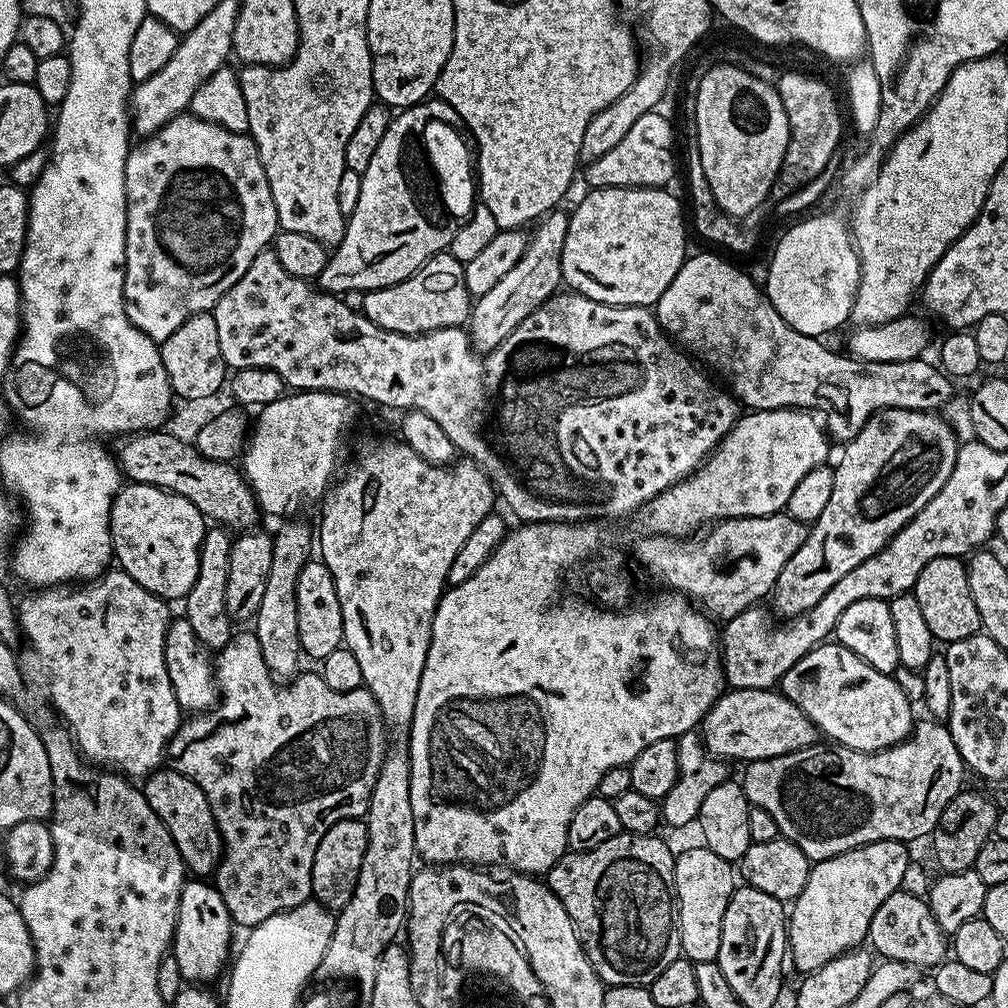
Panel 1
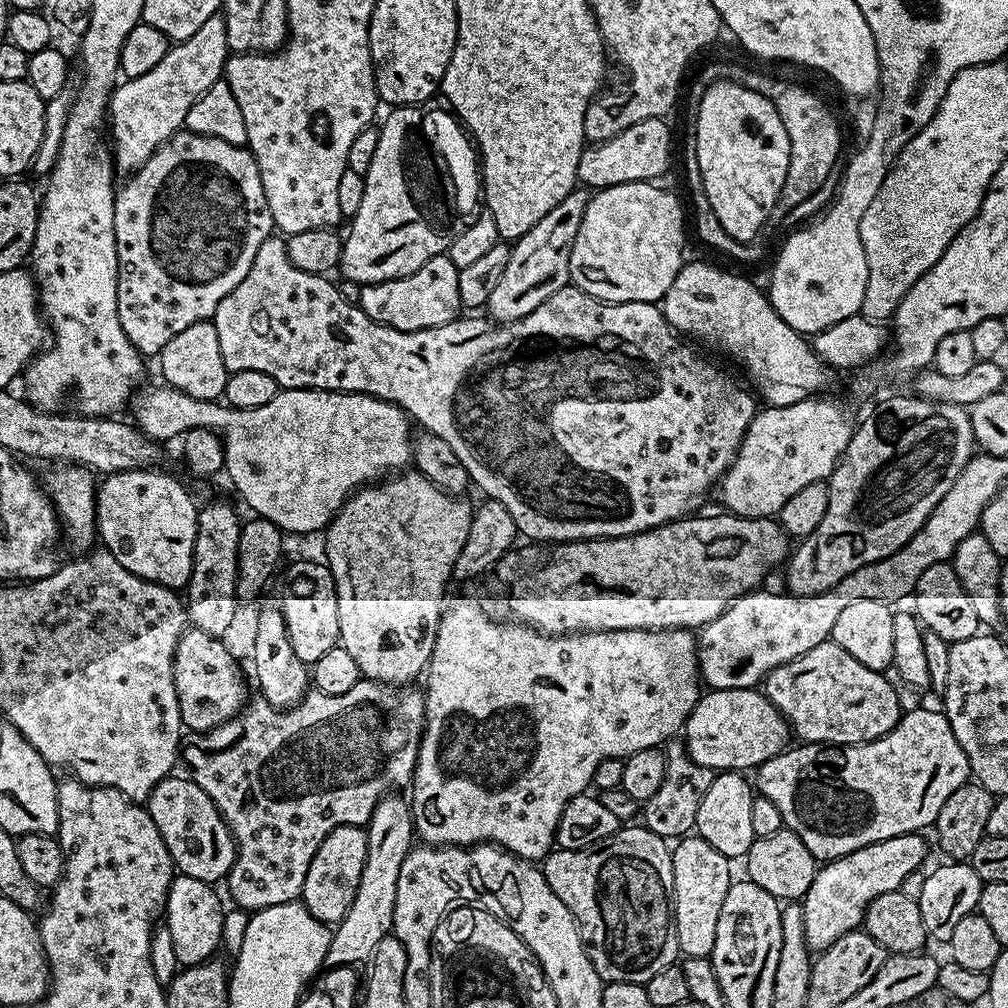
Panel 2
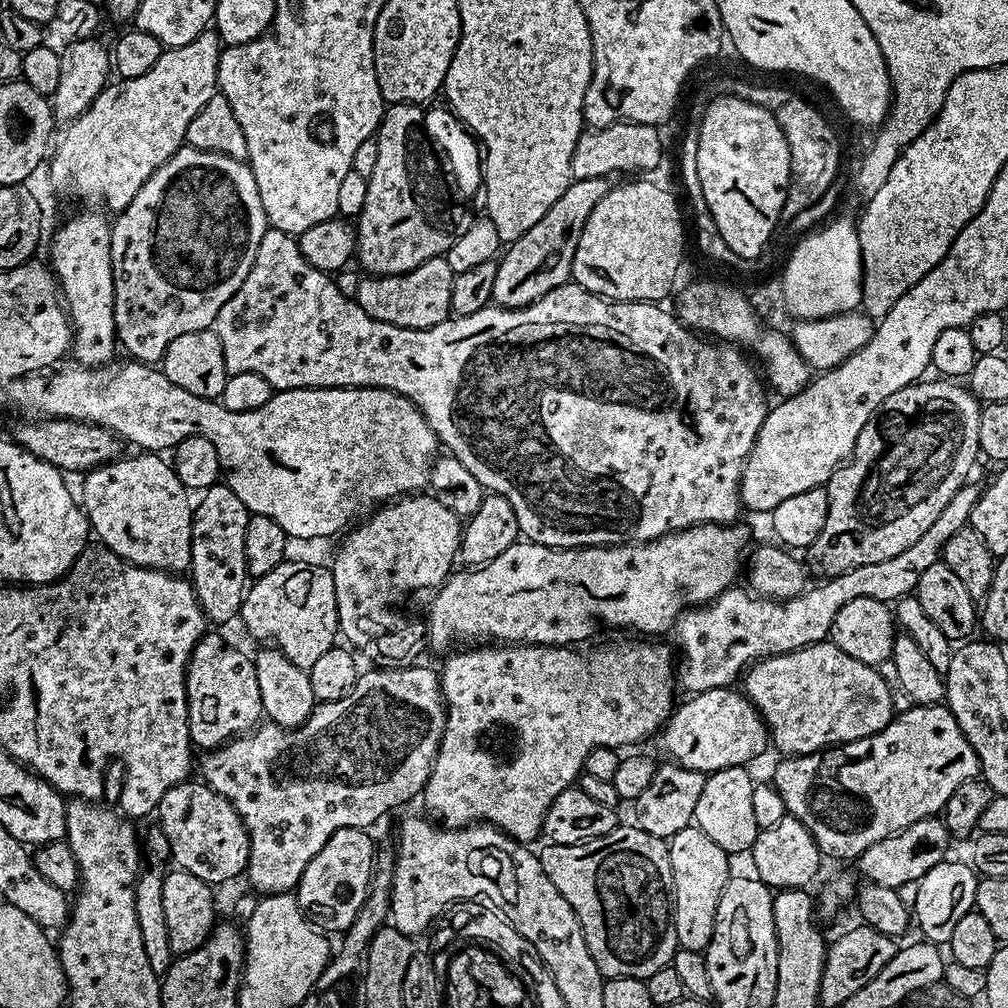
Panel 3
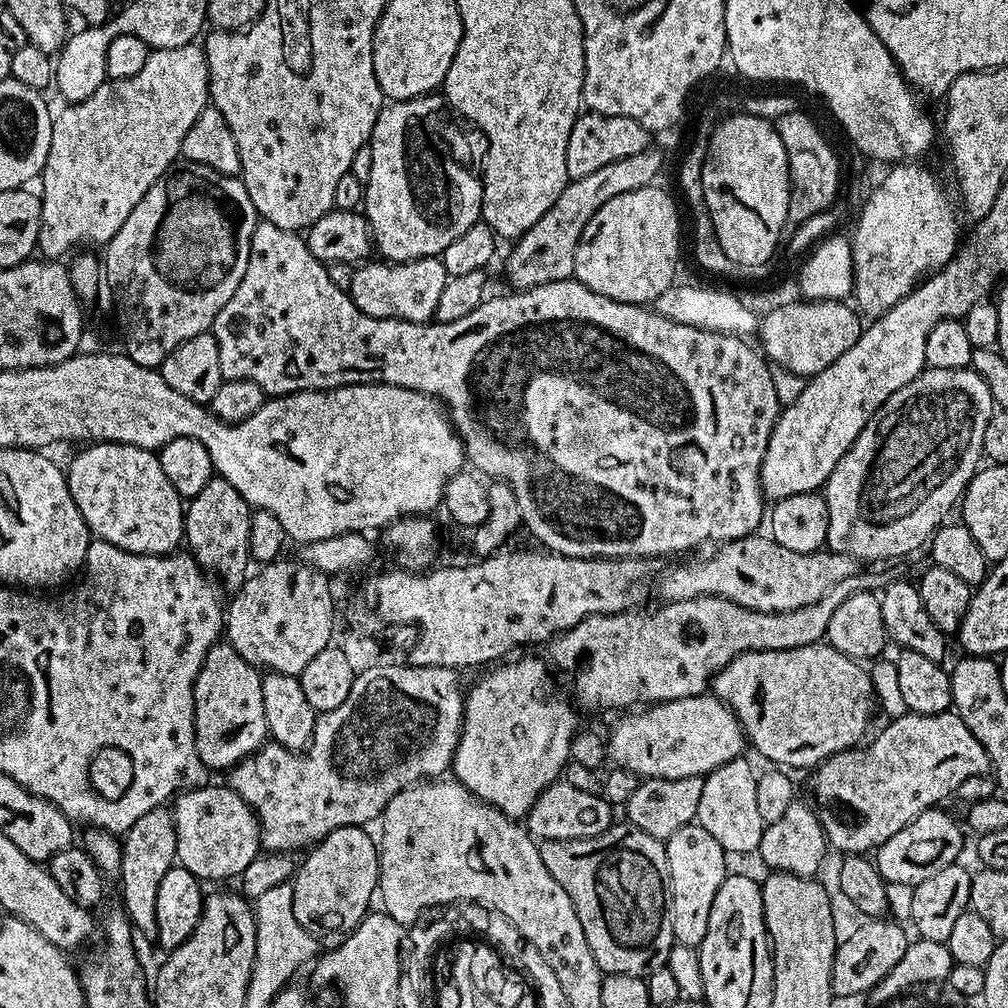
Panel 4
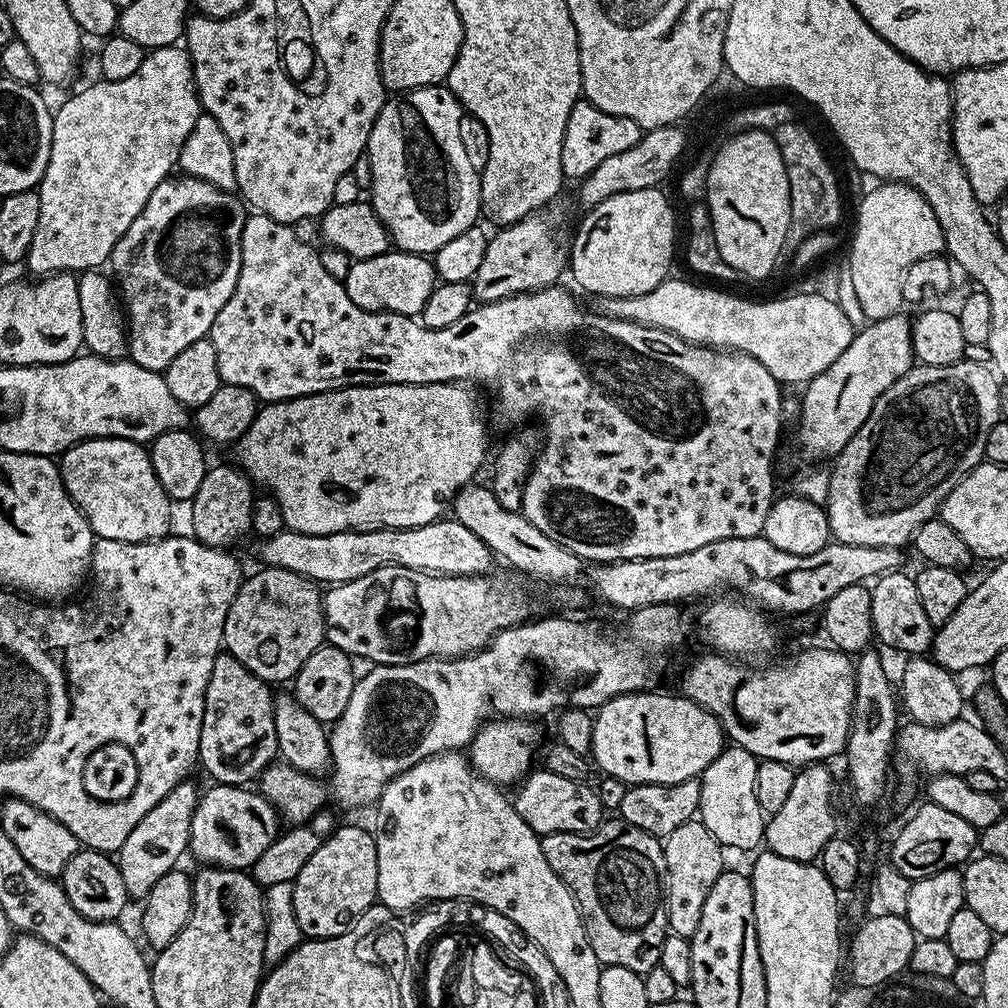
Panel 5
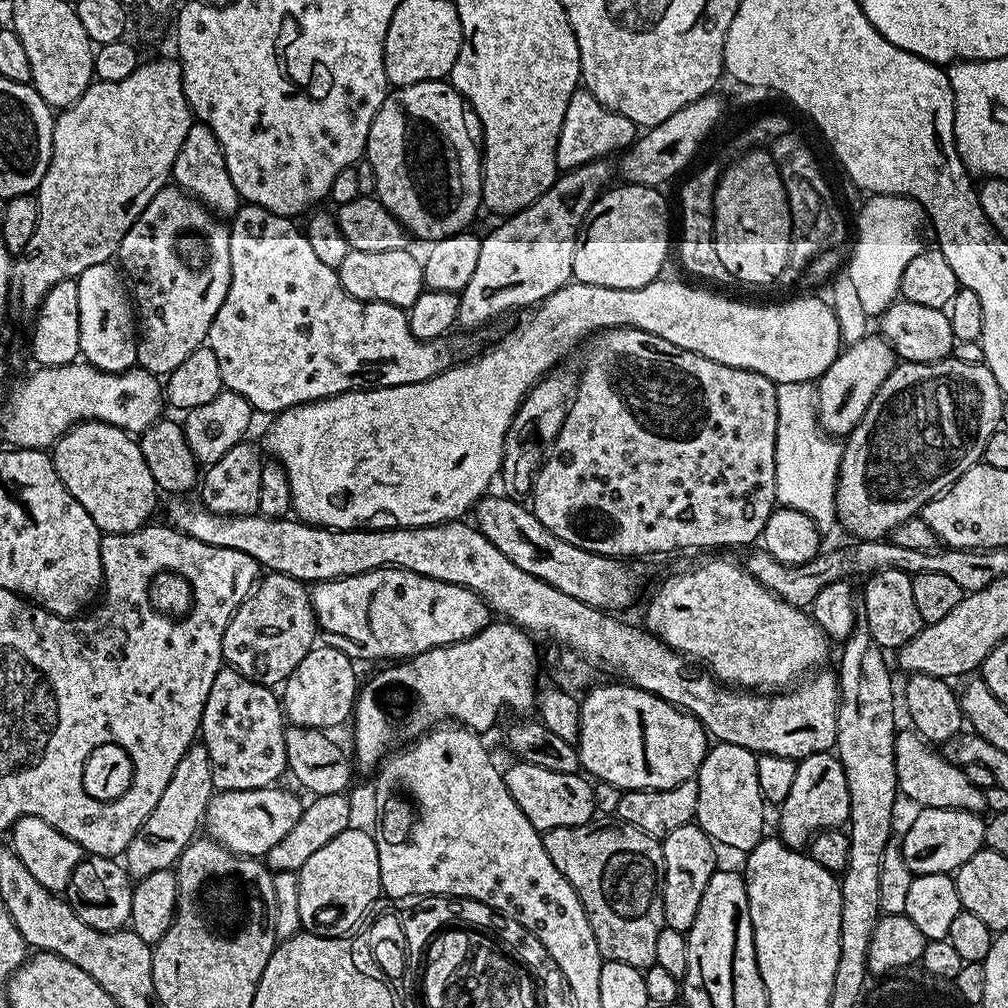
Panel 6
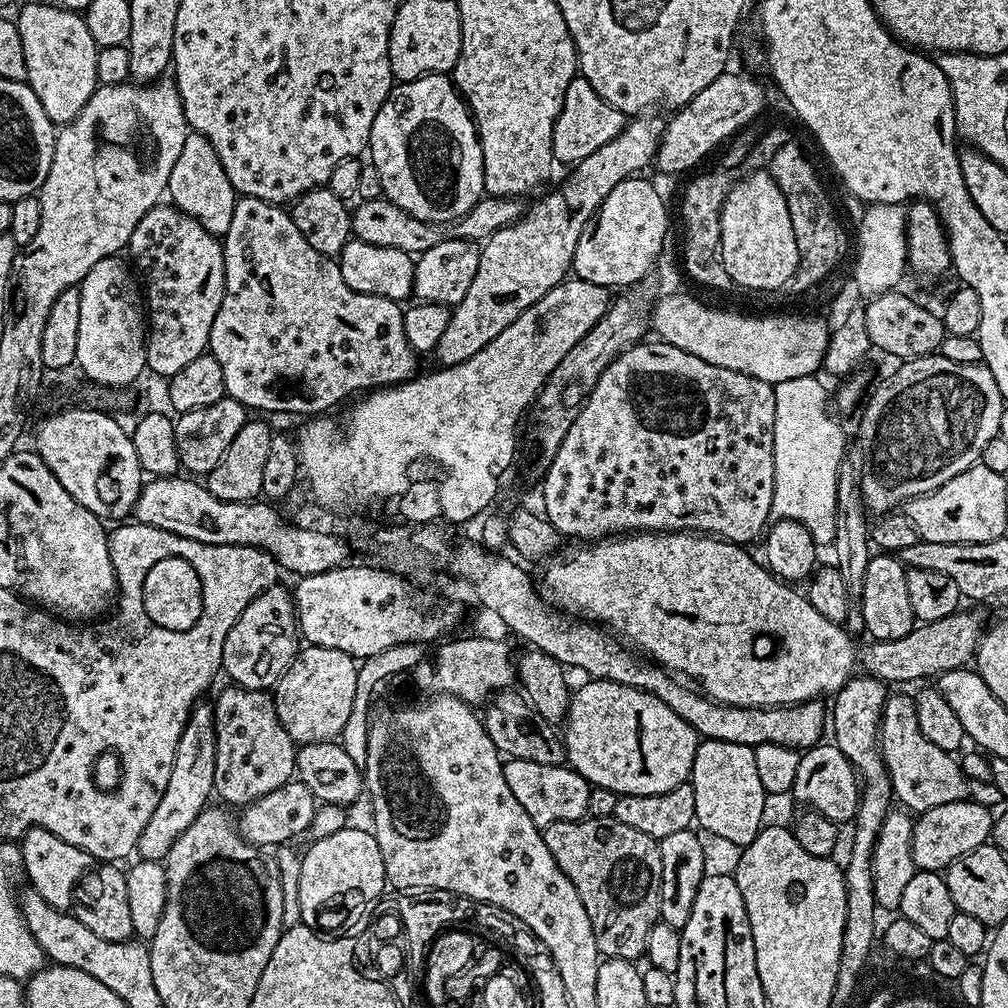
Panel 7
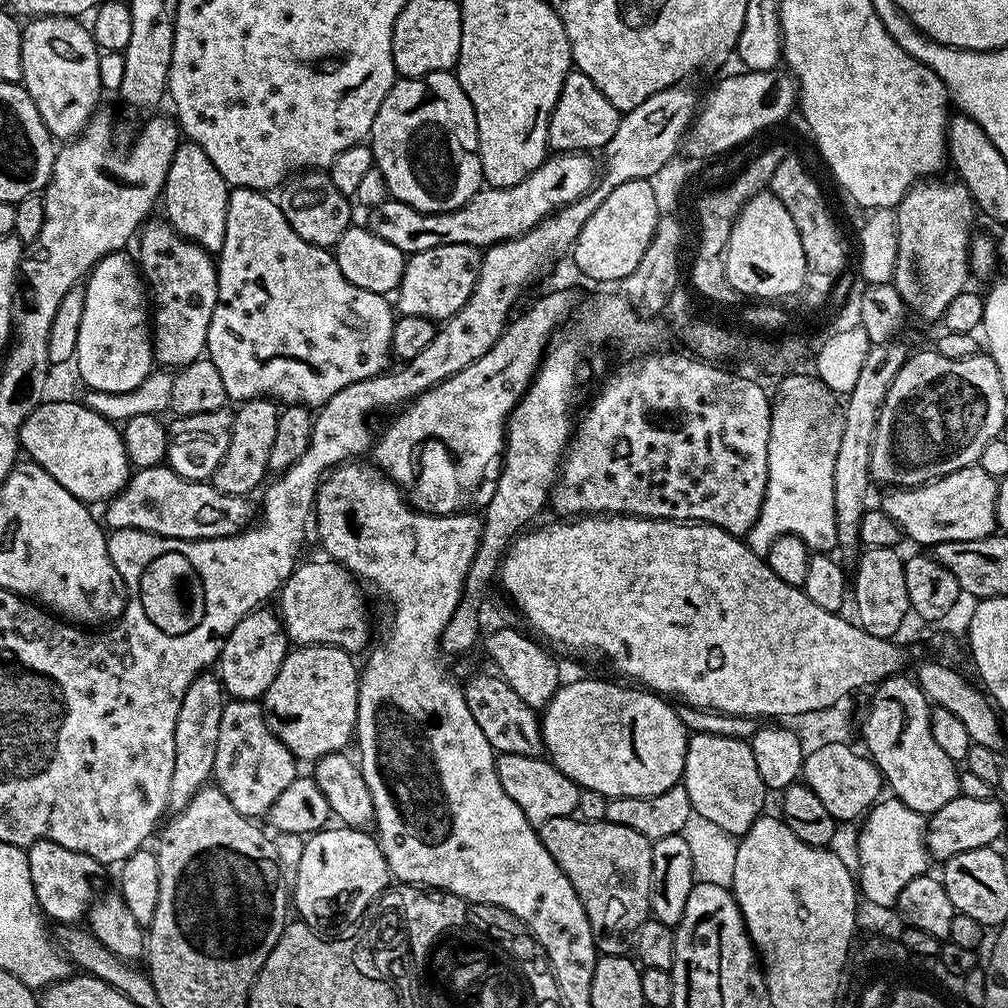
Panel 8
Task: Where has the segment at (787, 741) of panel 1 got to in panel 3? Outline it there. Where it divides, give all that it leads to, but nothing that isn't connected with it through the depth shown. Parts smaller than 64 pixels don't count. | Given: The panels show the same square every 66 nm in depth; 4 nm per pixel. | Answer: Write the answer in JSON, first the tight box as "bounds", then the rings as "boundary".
{"bounds":[658,687,770,774],"boundary":[[[735,687],[715,688],[705,692],[697,692],[687,697],[684,705],[677,707],[668,723],[659,733],[658,741],[664,747],[664,752],[673,764],[681,764],[684,768],[698,770],[705,774],[711,774],[723,768],[742,768],[751,765],[755,756],[763,754],[770,748],[768,725],[760,717],[760,712],[748,701],[743,691]]]}

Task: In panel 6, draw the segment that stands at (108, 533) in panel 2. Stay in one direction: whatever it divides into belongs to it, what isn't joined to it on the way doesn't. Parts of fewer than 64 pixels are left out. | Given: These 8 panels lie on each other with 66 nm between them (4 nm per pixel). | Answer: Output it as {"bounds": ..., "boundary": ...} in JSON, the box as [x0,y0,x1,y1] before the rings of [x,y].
{"bounds":[50,420,158,533],"boundary":[[[97,420],[76,424],[56,441],[50,455],[64,488],[94,518],[101,533],[133,532],[153,519],[158,489],[139,443],[129,433]]]}

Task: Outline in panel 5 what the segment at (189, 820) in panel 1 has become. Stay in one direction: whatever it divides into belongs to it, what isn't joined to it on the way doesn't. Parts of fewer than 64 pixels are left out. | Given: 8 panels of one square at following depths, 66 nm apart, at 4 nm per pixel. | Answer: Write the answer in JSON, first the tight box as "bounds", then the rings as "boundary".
{"bounds":[189,784,280,871],"boundary":[[[217,784],[211,785],[211,789],[207,791],[205,789],[201,793],[199,802],[195,806],[194,816],[191,819],[191,838],[189,840],[189,853],[193,855],[200,863],[204,866],[219,867],[219,868],[230,868],[236,871],[243,871],[251,869],[251,866],[255,864],[256,860],[260,858],[260,854],[273,843],[274,839],[279,835],[280,827],[278,828],[278,822],[280,823],[280,816],[276,808],[259,792],[253,789],[233,784]]]}

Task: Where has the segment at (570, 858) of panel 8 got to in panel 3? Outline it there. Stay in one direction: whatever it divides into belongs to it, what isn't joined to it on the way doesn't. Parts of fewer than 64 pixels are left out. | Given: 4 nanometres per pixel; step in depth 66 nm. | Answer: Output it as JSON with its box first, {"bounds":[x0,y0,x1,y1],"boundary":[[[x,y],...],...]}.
{"bounds":[538,826,678,982],"boundary":[[[617,826],[610,834],[602,834],[602,838],[590,842],[574,846],[545,843],[543,847],[538,852],[542,870],[546,878],[554,882],[558,894],[570,902],[570,910],[574,910],[582,926],[590,958],[594,958],[601,976],[610,980],[634,978],[646,982],[650,974],[671,965],[678,945],[672,921],[672,867],[665,841],[635,826]]]}

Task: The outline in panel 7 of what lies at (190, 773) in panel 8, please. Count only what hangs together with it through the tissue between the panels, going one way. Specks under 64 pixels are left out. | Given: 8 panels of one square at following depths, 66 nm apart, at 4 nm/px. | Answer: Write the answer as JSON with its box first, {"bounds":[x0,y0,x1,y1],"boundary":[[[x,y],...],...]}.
{"bounds":[136,702,216,861],"boundary":[[[198,702],[188,716],[186,726],[182,726],[182,738],[178,738],[178,750],[174,754],[174,766],[170,770],[170,782],[166,782],[166,790],[162,799],[150,814],[150,822],[146,822],[146,830],[142,830],[142,838],[138,838],[136,852],[141,860],[163,861],[170,846],[178,842],[182,830],[202,814],[208,799],[214,796],[214,754],[216,753],[216,735],[214,734],[214,710],[212,704]]]}

